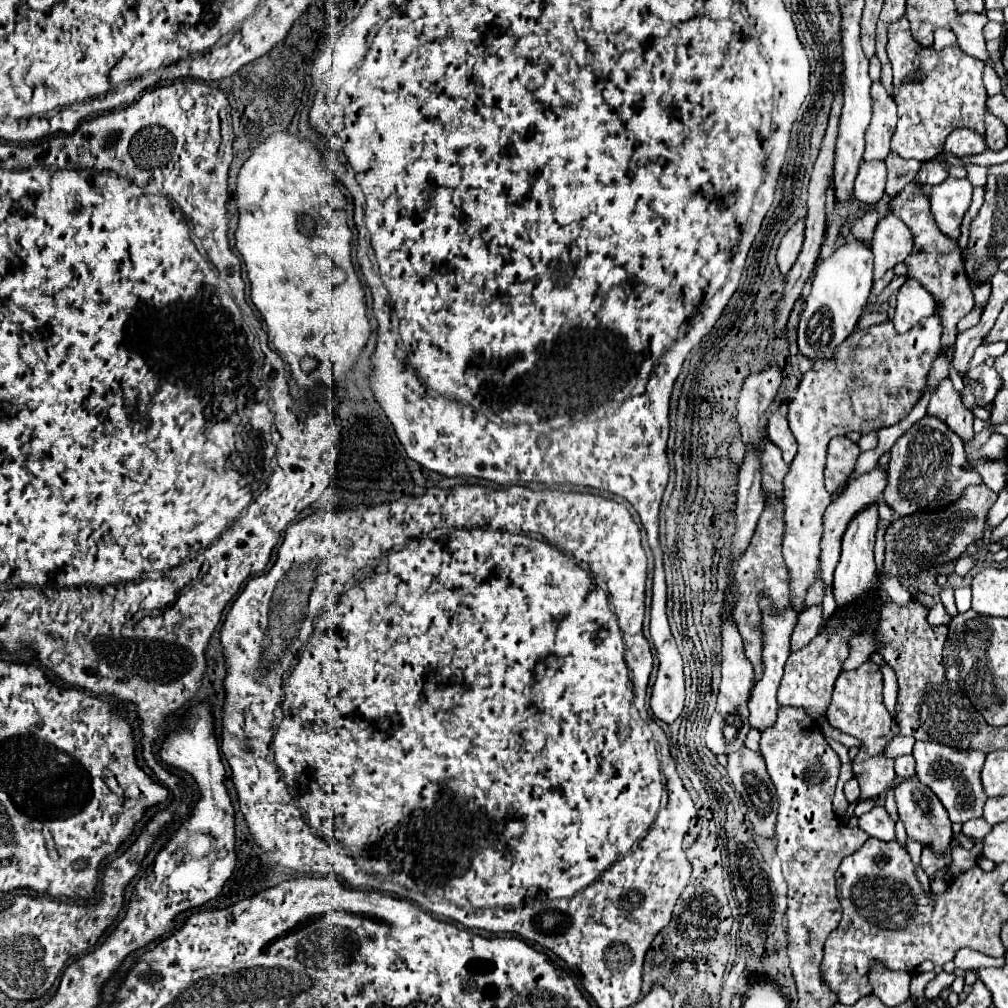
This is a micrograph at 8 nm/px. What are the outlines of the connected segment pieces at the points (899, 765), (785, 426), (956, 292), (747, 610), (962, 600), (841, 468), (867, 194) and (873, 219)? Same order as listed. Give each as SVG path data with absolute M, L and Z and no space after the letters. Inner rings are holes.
M899 756L895 758L895 772L899 778L913 778L915 776L915 764L913 764L913 756Z
M771 414L767 422L767 434L773 444L777 444L783 452L783 460L791 464L793 456L797 454L797 440L793 440L793 434L789 432L789 422L783 414Z
M919 182L907 184L897 196L893 196L893 200L889 202L889 212L895 214L899 220L903 220L907 224L907 228L913 232L913 238L915 238L913 252L905 260L907 274L911 278L919 280L935 296L935 300L941 302L939 318L943 322L943 352L933 362L933 368L929 372L929 382L927 382L927 388L925 388L925 390L929 390L929 388L937 386L945 376L949 376L945 350L955 342L957 322L973 310L973 304L975 304L973 302L973 292L971 292L971 286L969 286L967 276L965 276L961 248L955 240L949 240L949 236L941 236L941 230L937 228L937 224L933 220L933 214L931 214L931 208L929 208L929 198L923 192L923 186Z
M773 502L766 504L761 514L761 520L757 524L755 536L747 548L747 552L743 554L743 558L737 564L735 570L735 582L737 582L737 602L733 608L733 620L739 626L741 636L745 638L745 654L749 656L749 660L755 666L755 676L757 680L761 678L763 672L763 664L761 664L761 612L757 606L757 600L761 594L767 594L773 598L777 608L785 608L791 606L789 602L789 586L787 586L787 568L782 556L782 540L785 531L784 522L784 504L783 502Z
M957 588L955 590L955 602L957 602L957 610L965 612L971 608L971 590L969 588Z
M835 436L829 442L827 466L825 466L825 488L833 494L841 482L851 474L857 456L861 454L859 446L847 440L845 436Z
M871 160L871 162L861 162L859 174L855 178L855 196L861 202L875 204L885 192L885 162L881 160Z
M875 208L867 210L865 216L861 216L861 218L855 220L855 224L853 224L853 228L851 228L853 236L855 236L857 240L871 242L871 238L873 238L873 230L875 230L875 226L877 226L877 220L879 220L877 210L875 210Z

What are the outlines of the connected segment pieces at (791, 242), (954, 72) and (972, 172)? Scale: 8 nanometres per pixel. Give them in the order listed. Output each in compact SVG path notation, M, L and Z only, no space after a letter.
M799 220L787 230L787 234L783 236L779 250L777 250L777 264L783 274L787 274L791 270L791 266L795 264L795 260L801 252L803 240L805 240L805 222Z
M907 18L897 20L889 28L889 44L887 44L887 54L893 64L893 84L895 84L895 102L899 108L899 122L897 130L891 138L891 150L897 152L903 158L915 158L919 162L931 160L941 154L945 138L951 134L955 128L975 128L977 134L985 136L985 124L983 124L983 112L985 112L985 100L987 92L983 86L983 62L961 52L958 46L943 48L941 52L921 46L913 40L909 22Z
M965 164L967 170L967 180L973 186L985 186L987 184L987 166L977 166L977 164Z

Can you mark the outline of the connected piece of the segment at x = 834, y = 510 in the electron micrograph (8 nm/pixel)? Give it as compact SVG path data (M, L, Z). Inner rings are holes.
M873 468L873 470L867 472L865 476L859 476L857 480L853 480L853 484L849 484L849 488L841 494L841 498L835 500L835 504L833 504L833 502L829 504L829 508L827 508L825 516L823 516L823 536L821 536L821 542L819 542L819 572L821 572L821 578L823 578L823 582L825 582L827 594L825 594L825 598L823 598L822 602L823 622L819 632L823 630L823 626L827 623L827 618L833 616L833 610L837 608L837 604L835 604L835 600L833 600L833 568L837 566L837 560L839 560L841 536L843 536L843 532L845 532L849 520L851 520L859 510L863 510L865 506L869 506L869 504L873 504L875 500L881 498L881 494L883 494L883 490L885 490L885 484L887 484L885 476L887 476L887 474L885 474L883 470L879 470L879 468Z

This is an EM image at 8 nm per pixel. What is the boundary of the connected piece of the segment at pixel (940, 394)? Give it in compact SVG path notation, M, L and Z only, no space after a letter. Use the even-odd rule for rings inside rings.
M945 378L937 392L931 396L927 414L939 416L947 422L951 430L955 430L963 440L973 440L973 414L971 410L961 404L961 396L953 390L953 384L949 378Z

